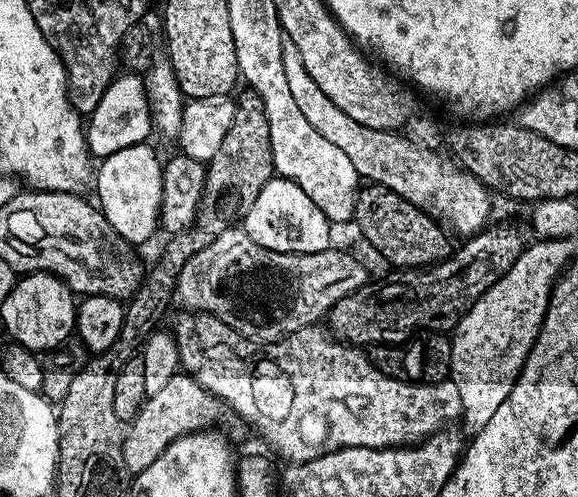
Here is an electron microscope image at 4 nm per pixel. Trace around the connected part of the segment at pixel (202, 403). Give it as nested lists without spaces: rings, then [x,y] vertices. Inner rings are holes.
[[[178,373],[157,390],[147,396],[141,404],[137,415],[125,427],[125,440],[123,441],[123,461],[127,465],[130,476],[137,476],[171,441],[189,435],[193,431],[203,431],[214,426],[213,423],[223,412],[223,404],[216,395],[213,395],[203,385],[194,381],[188,373]]]

